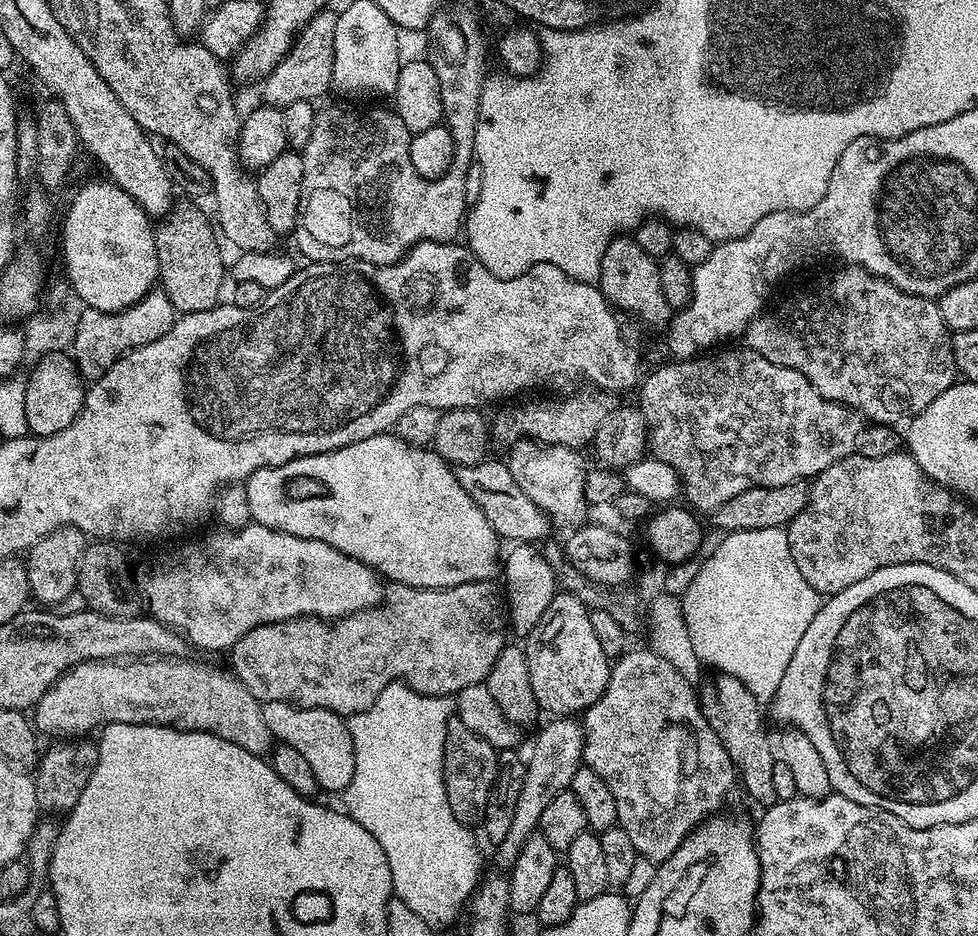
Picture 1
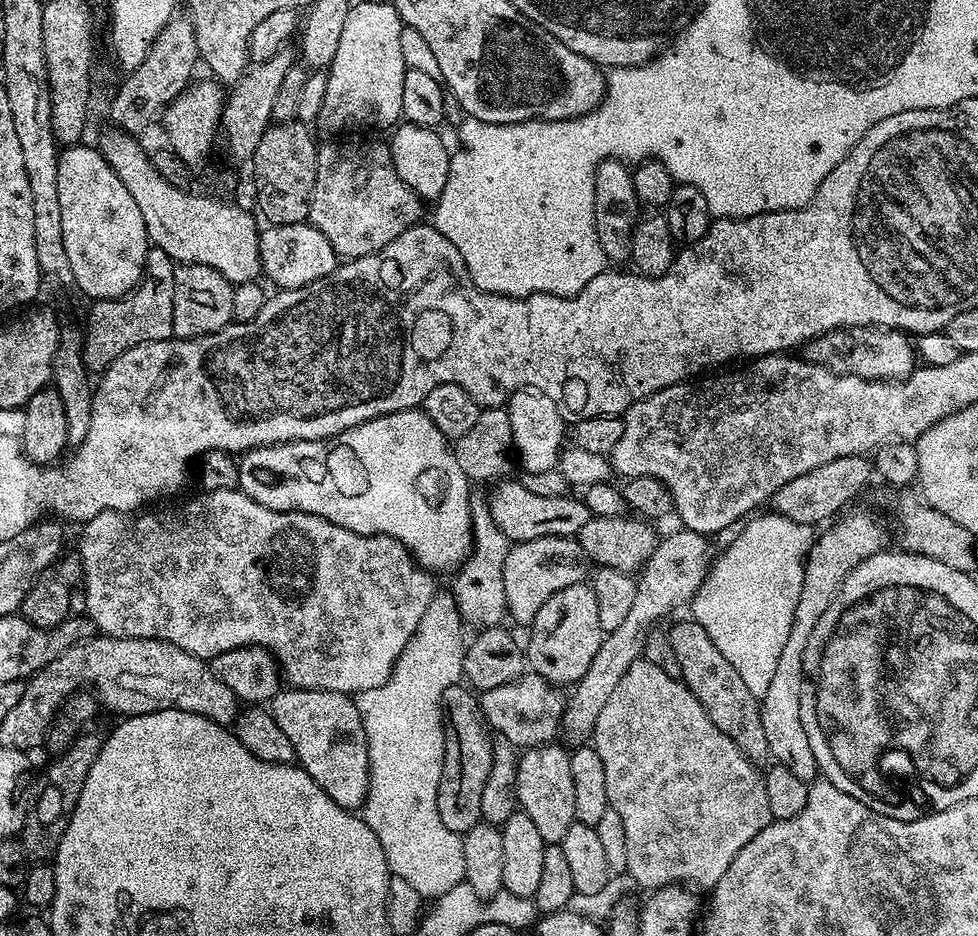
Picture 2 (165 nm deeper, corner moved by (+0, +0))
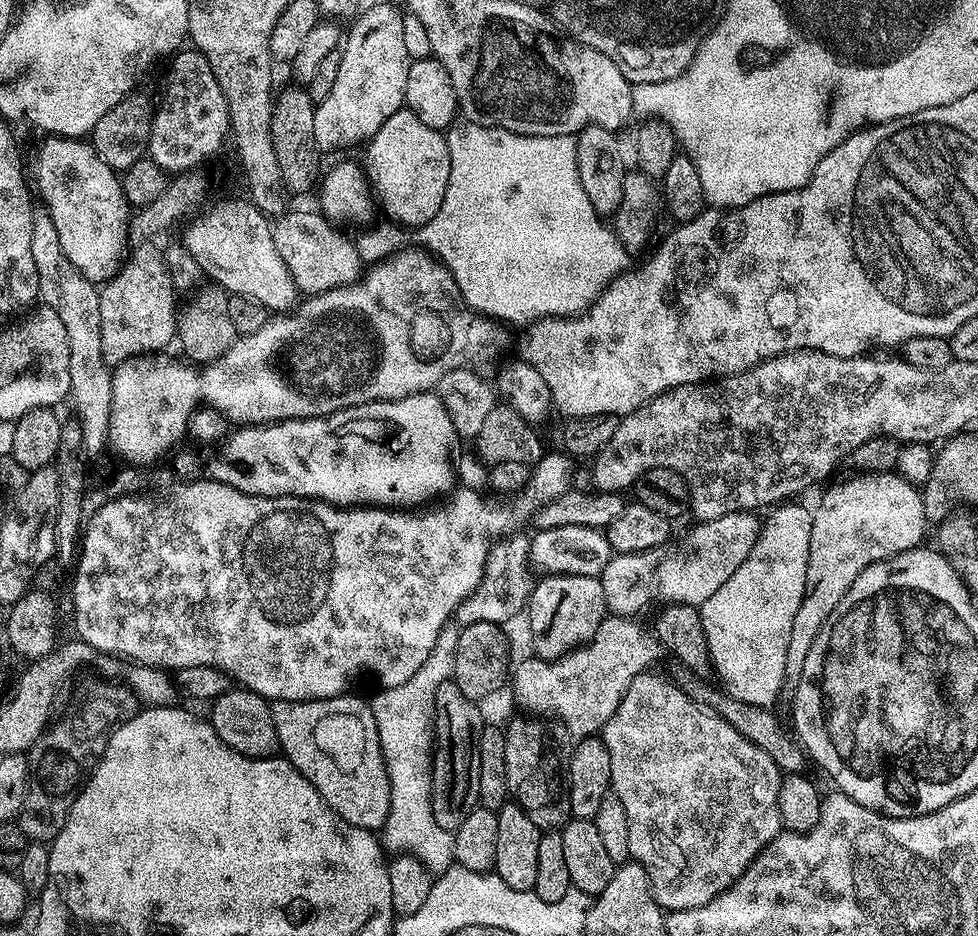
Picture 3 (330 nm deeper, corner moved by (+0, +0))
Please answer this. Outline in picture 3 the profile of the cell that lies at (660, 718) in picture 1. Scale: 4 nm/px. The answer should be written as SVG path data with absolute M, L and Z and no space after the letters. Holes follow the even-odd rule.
M652 670L643 672L638 678L634 678L634 682L630 682L630 690L626 690L618 710L612 715L610 722L606 722L602 730L602 739L606 748L610 750L611 791L615 792L616 797L622 802L622 806L626 809L626 818L630 822L630 857L648 872L652 883L652 893L660 907L668 912L681 912L698 906L706 906L706 902L710 902L718 894L725 892L752 865L757 854L780 835L782 825L778 810L778 792L782 773L780 767L774 762L774 758L766 754L766 750L742 738L742 734L738 734L738 730L734 730L734 726L730 726L722 718L699 708L683 690L676 687L671 679L663 680L654 673L655 671Z

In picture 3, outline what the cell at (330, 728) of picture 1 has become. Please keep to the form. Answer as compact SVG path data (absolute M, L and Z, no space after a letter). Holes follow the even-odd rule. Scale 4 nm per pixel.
M345 694L328 696L325 700L273 700L271 705L283 759L292 763L346 822L369 830L383 829L390 814L390 778L371 703L367 699L359 700L356 694Z

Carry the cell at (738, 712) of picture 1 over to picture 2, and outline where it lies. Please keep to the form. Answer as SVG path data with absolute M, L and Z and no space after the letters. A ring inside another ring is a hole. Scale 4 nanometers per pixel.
M685 618L677 622L673 628L667 629L670 638L670 646L674 646L674 658L678 658L678 666L682 666L682 679L694 694L694 698L700 700L700 705L706 710L710 722L722 730L746 754L746 758L753 762L768 760L770 753L766 746L766 734L762 730L762 714L760 713L760 701L742 682L738 670L726 662L726 657L718 646L702 630L702 626L696 620Z

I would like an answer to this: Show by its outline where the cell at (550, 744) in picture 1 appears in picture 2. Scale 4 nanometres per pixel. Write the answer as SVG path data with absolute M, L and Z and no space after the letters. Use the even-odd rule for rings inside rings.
M688 529L679 530L680 532L672 532L668 537L661 539L657 543L654 554L650 554L647 564L644 565L636 580L636 593L634 594L634 602L630 606L630 614L626 614L622 626L618 626L618 630L607 633L600 641L600 649L598 654L594 654L594 662L590 662L590 670L586 670L586 674L576 683L572 696L567 699L564 705L564 722L562 725L563 735L568 735L573 740L573 745L580 746L591 737L594 726L598 722L598 714L602 714L602 706L606 706L606 701L610 699L610 694L614 694L614 690L618 687L618 682L622 682L622 674L626 674L626 670L630 670L630 666L634 666L636 660L641 659L646 646L646 638L657 627L656 624L663 616L671 614L675 608L691 605L693 597L700 591L701 586L708 576L708 571L712 565L712 553L708 546L709 539L698 532Z

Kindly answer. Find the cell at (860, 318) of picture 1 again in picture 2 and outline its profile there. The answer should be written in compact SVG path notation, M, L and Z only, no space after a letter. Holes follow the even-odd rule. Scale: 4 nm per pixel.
M838 328L817 336L803 349L803 359L823 364L831 372L842 372L867 380L905 380L918 367L918 352L909 333L894 328Z

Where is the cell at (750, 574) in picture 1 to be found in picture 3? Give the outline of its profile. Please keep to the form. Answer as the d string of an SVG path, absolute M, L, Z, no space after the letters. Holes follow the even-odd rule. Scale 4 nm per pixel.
M784 502L771 511L772 517L763 523L749 557L699 607L702 630L706 634L708 659L711 667L716 667L724 691L742 702L763 708L775 705L775 700L786 685L786 648L790 646L790 630L794 627L794 616L798 614L798 606L802 606L806 590L812 512L796 503L800 502Z

